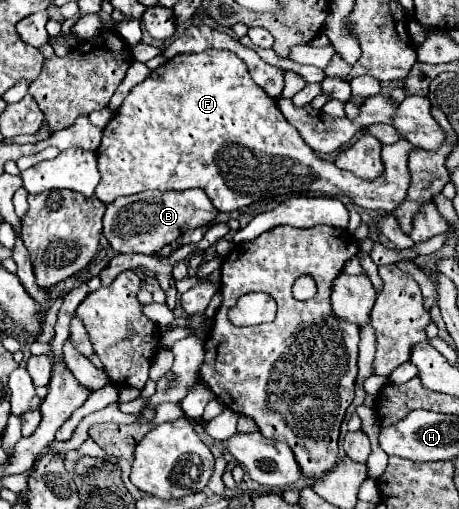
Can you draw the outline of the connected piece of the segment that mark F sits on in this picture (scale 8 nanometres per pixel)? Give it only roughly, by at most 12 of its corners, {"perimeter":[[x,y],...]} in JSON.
{"perimeter":[[240,57],[168,59],[96,151],[96,197],[200,187],[230,213],[320,193],[388,213],[410,183],[316,157]]}

